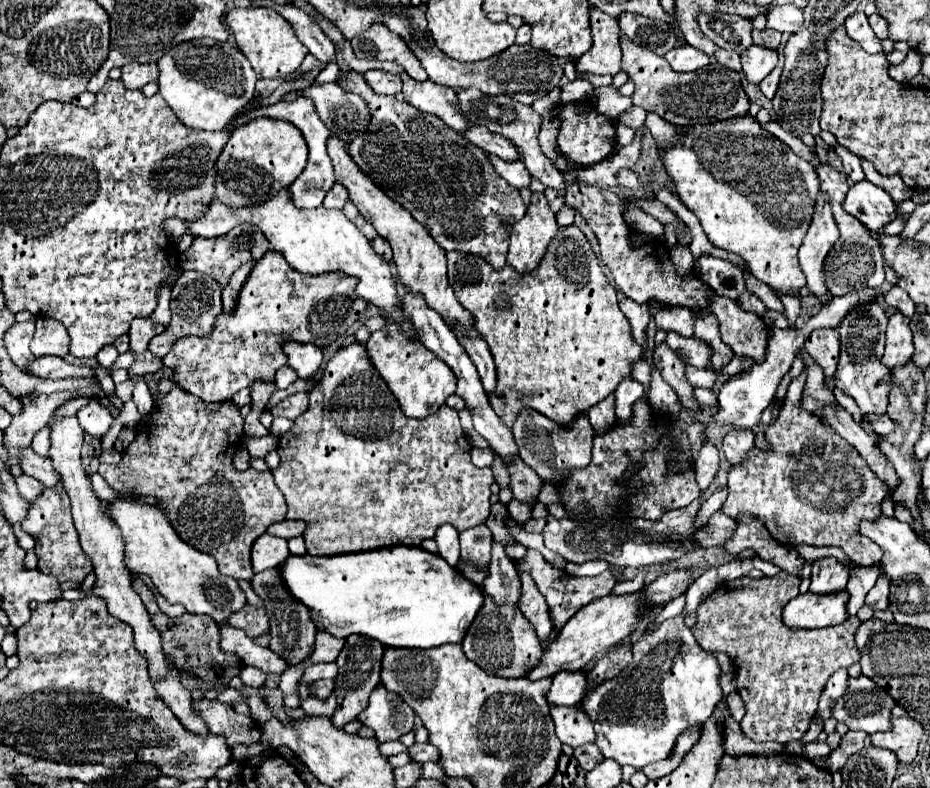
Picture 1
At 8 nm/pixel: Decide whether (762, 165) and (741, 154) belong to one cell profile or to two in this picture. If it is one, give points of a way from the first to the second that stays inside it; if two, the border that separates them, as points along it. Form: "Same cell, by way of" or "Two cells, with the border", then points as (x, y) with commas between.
Same cell, by way of (751, 161)

